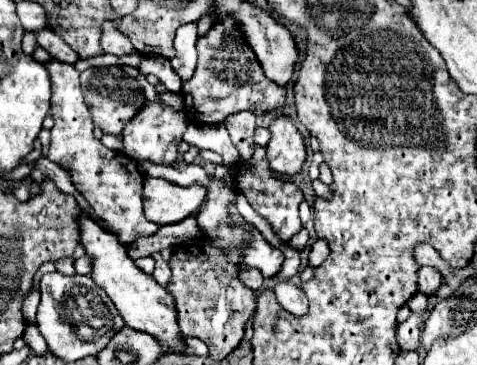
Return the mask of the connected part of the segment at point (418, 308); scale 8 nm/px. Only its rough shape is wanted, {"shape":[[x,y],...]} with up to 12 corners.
{"shape":[[422,293],[408,301],[414,313],[428,313],[428,297]]}

